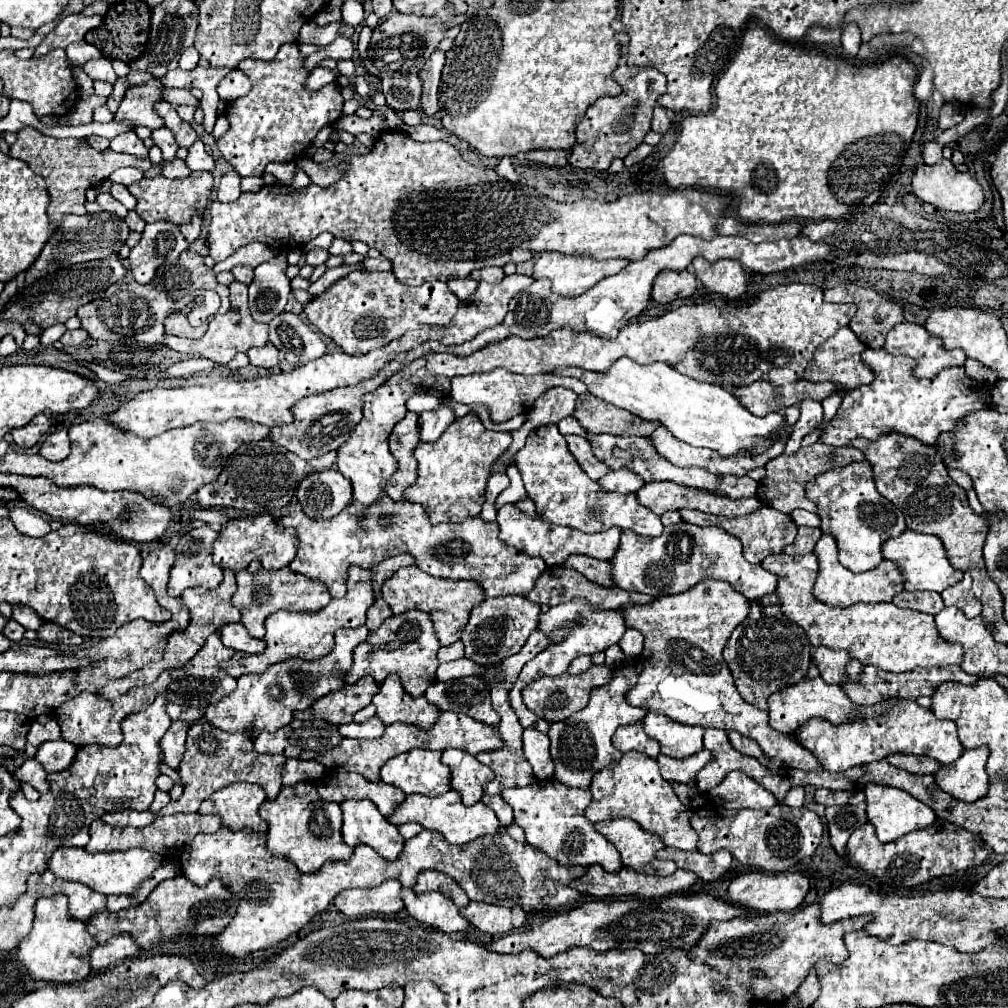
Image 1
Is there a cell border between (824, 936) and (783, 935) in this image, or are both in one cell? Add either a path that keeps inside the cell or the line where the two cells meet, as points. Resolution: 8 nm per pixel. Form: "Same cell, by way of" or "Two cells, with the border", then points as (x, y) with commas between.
Same cell, by way of (803, 932)

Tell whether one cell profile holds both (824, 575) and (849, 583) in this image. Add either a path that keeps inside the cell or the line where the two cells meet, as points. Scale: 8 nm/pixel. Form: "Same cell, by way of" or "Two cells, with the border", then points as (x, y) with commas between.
Same cell, by way of (838, 574)

